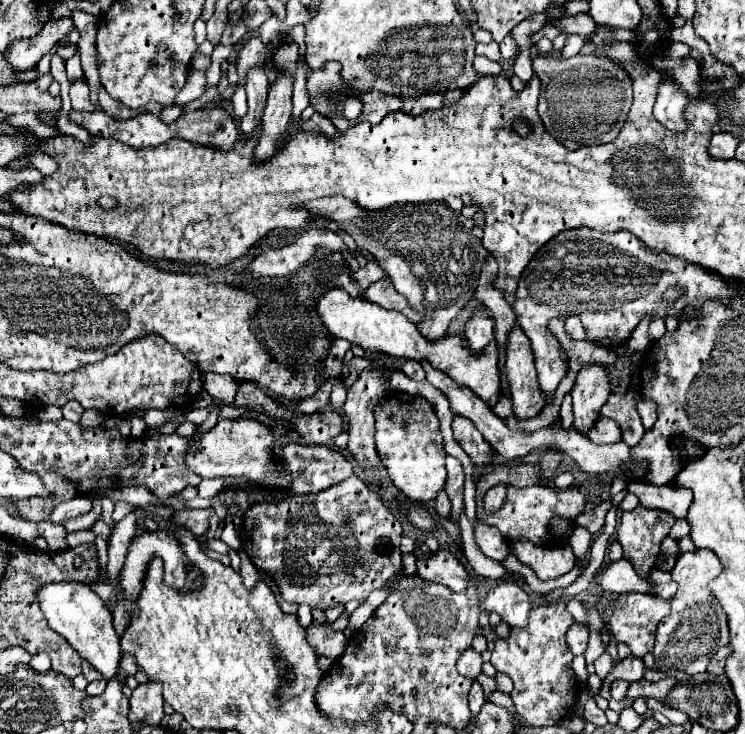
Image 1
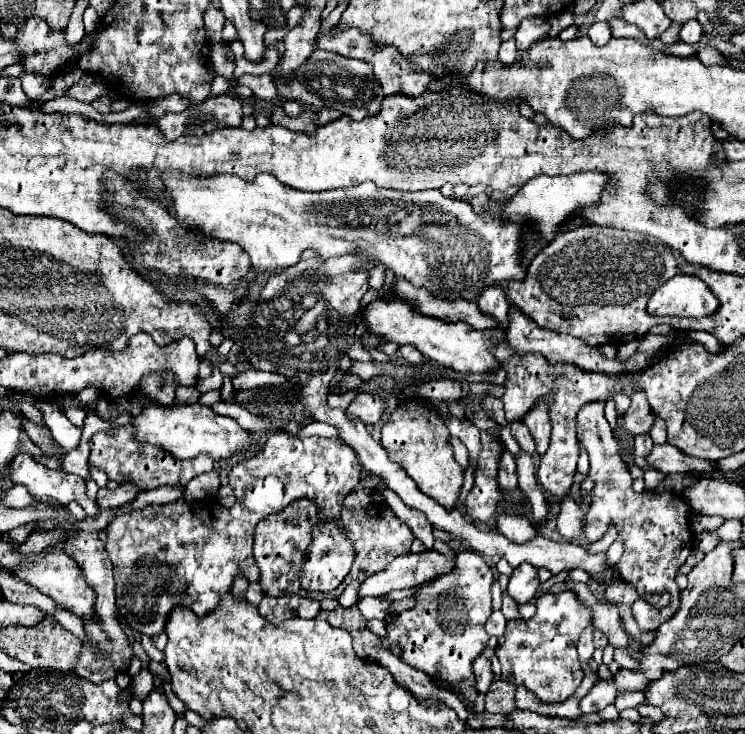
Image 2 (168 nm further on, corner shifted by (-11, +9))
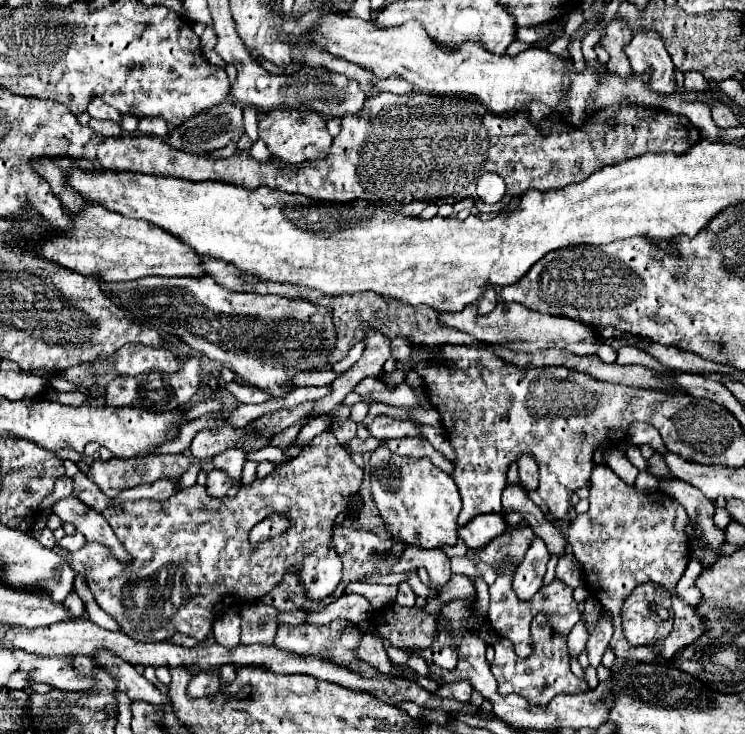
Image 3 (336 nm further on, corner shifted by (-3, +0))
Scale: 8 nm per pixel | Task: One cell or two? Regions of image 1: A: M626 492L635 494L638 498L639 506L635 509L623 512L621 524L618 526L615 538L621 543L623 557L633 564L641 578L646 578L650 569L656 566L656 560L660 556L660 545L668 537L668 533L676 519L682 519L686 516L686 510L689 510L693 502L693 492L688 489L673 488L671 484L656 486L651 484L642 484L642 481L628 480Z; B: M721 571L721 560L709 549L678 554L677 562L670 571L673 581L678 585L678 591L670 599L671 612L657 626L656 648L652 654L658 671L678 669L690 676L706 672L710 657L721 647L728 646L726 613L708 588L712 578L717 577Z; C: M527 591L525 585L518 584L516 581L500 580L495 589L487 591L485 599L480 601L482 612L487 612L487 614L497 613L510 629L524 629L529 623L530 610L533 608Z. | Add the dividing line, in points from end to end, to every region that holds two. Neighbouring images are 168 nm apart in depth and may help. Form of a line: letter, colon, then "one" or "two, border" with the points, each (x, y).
A: two, border (640, 503), (645, 507), (666, 510), (676, 518)
B: one
C: one

